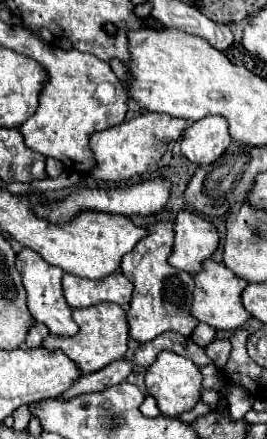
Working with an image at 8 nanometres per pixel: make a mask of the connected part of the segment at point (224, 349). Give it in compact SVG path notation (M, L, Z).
M215 339L213 343L207 345L207 355L211 357L213 365L223 371L223 367L227 365L227 359L229 359L229 353L231 353L231 343L227 339Z

